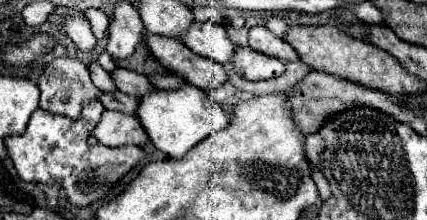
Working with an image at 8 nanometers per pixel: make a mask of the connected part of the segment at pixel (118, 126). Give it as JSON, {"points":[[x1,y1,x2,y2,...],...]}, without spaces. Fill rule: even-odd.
{"points":[[104,111,98,127,94,129,94,137,108,147,144,145,148,141,148,135,144,133,140,121,134,115,120,111]]}

